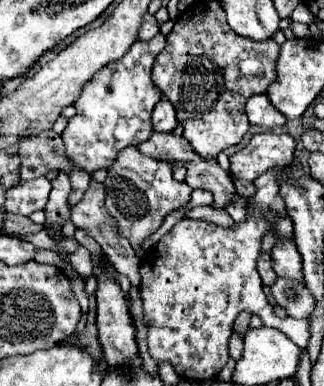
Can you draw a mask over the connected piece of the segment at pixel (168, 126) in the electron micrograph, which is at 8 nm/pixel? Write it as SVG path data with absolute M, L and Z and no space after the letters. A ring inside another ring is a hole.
M161 100L153 110L153 128L155 132L171 132L177 126L175 108L169 100Z

